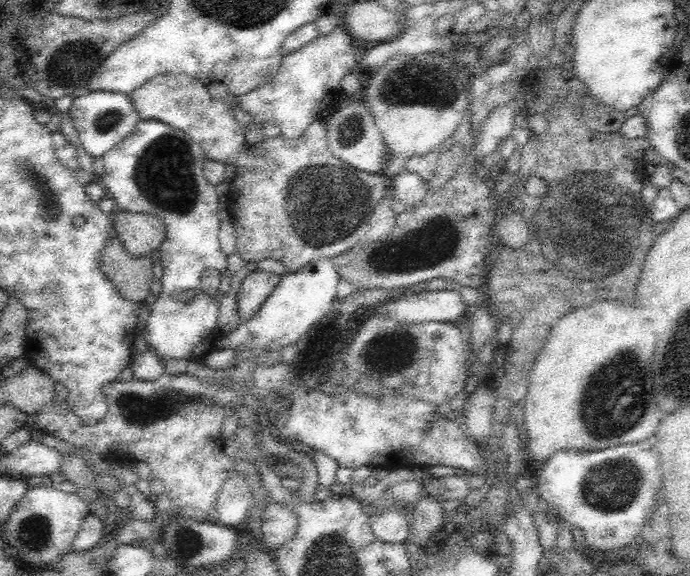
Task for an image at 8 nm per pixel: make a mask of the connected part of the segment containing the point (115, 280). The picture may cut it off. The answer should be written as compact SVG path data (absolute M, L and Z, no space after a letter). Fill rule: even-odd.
M113 234L99 256L99 267L128 302L142 303L153 283L153 262L149 255L131 255Z

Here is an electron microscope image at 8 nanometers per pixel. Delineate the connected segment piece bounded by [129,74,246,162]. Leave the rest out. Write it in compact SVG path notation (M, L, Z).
M162 74L154 76L148 82L141 84L136 90L133 90L129 94L129 99L142 120L157 120L170 125L172 128L186 132L193 144L202 148L208 159L224 162L228 158L236 158L238 152L244 148L244 144L246 144L244 126L238 124L240 114L230 112L230 106L226 103L226 99L218 96L213 97L206 87L201 80L186 74Z

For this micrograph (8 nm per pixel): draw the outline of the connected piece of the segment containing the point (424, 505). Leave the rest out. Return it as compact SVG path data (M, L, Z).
M433 497L422 498L412 509L412 522L409 524L407 544L425 546L425 543L442 530L446 517L443 515L441 503Z

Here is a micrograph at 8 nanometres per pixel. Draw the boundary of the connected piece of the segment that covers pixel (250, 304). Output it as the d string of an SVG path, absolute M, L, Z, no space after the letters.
M256 269L248 273L237 294L237 305L240 321L252 318L262 303L270 296L280 283L281 275L266 270Z

